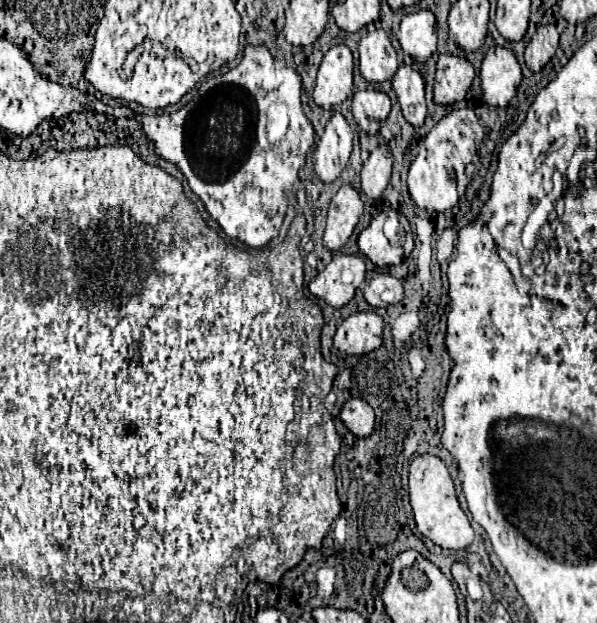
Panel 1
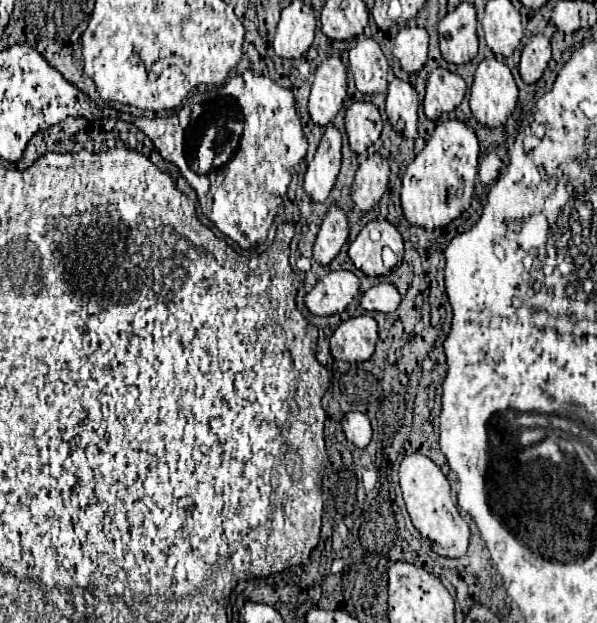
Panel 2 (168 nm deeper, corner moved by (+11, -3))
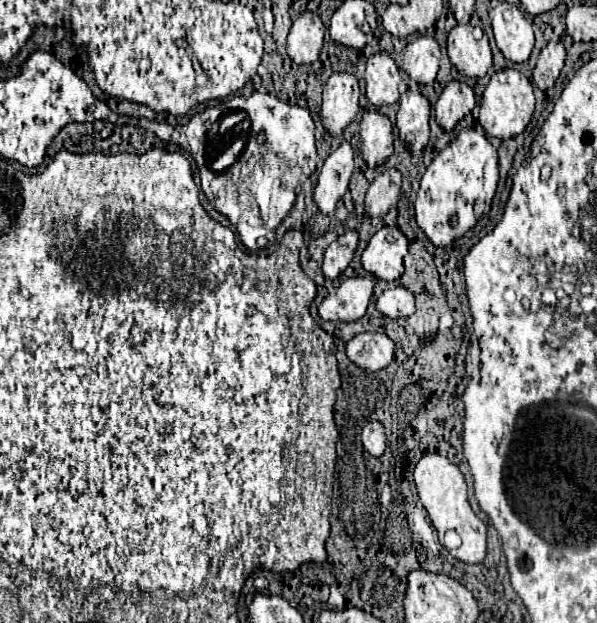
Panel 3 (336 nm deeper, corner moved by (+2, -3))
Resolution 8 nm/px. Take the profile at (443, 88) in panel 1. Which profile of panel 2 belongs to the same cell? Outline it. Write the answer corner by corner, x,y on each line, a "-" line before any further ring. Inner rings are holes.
435,68
429,74
425,90
425,114
431,120
437,120
443,112
455,110
465,96
465,80
459,74
453,74
445,68

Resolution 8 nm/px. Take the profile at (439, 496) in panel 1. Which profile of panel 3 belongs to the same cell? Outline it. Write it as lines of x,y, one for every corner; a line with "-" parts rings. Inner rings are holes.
426,454
416,464
414,480
416,480
418,496
434,528
438,530
440,542
448,548
448,552
466,564
482,562
486,558
486,524
470,508
470,502
466,496
468,486
460,468
440,454

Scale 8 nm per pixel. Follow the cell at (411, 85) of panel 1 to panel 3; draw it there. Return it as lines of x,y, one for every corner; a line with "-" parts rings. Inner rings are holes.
406,90
400,98
398,108
398,130
400,140
406,144
410,152
422,152
428,146
430,138
430,102
426,96
422,96
416,90

